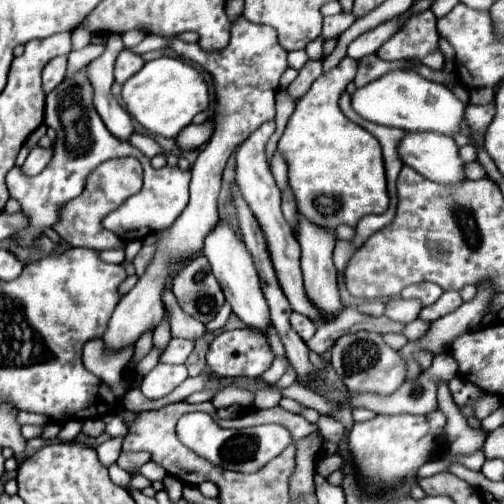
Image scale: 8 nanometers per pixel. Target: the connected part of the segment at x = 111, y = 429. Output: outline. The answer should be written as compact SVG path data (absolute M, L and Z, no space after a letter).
M114 415L114 417L106 423L106 433L108 433L110 437L124 437L124 435L128 433L128 427Z

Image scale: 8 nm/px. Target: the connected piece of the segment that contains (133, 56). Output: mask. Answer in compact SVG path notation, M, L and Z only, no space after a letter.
M124 49L116 59L116 71L114 71L116 83L122 85L128 77L132 77L136 71L140 71L142 65L144 65L144 59L138 53L132 53L132 51Z

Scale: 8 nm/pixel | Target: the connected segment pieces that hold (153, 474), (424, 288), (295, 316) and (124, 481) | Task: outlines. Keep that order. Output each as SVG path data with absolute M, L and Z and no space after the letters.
M148 461L142 467L138 467L136 473L144 475L148 481L162 481L166 477L166 471L158 463L154 463L154 461Z
M416 283L416 285L406 287L406 289L402 291L402 297L404 297L404 299L414 297L414 299L424 301L424 297L440 297L442 293L444 293L444 289L438 287L438 285L434 285L434 283Z
M292 313L290 323L292 323L294 331L296 331L304 341L308 341L308 339L314 335L314 331L316 331L316 323L314 323L314 321L310 321L308 317L300 315L300 313Z
M112 463L112 465L108 467L108 471L110 471L110 477L112 477L112 481L114 481L116 485L128 487L128 481L130 481L130 473L128 473L128 471L120 469L116 463Z

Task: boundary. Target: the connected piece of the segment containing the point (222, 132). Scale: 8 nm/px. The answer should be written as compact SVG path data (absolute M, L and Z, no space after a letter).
M238 17L232 21L232 37L226 49L222 51L206 52L198 43L182 41L176 35L169 37L170 49L184 61L192 61L200 65L210 77L214 85L214 133L206 147L198 153L198 159L192 165L192 179L190 179L190 203L180 213L180 217L174 221L172 227L158 233L156 239L156 253L146 269L146 273L140 277L136 287L126 293L106 329L104 343L110 349L122 349L126 345L134 345L136 339L146 331L154 329L162 315L162 289L166 289L168 281L176 273L176 269L186 263L190 257L198 255L202 251L206 235L214 231L218 225L218 211L216 211L216 199L220 191L220 179L222 169L230 157L230 153L242 145L254 133L264 121L274 119L274 97L278 93L280 77L286 63L286 51L280 47L276 29L268 25L256 25L246 21L244 17Z

